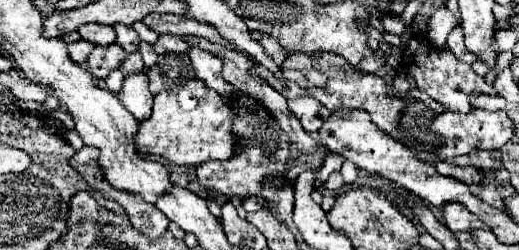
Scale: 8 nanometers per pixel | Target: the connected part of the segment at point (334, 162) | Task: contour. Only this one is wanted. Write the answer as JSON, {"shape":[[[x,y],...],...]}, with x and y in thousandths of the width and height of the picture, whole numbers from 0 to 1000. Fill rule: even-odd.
{"shape":[[[636,608],[632,632],[628,632],[628,648],[624,648],[624,664],[620,664],[617,688],[613,688],[609,728],[613,728],[613,736],[624,736],[628,712],[632,712],[640,688],[647,688],[647,680],[659,672],[659,656],[663,656],[663,624],[655,624],[655,616],[647,616],[647,608]]]}

